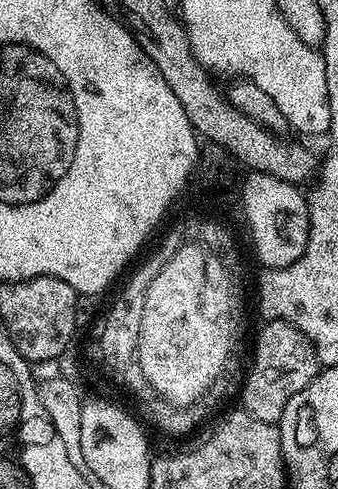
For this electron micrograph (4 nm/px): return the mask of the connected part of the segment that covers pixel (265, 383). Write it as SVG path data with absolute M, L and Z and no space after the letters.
M267 320L262 324L259 339L253 342L251 371L243 386L241 406L257 420L277 424L285 412L285 404L289 404L297 392L301 392L319 375L321 363L315 345L293 324L282 320Z

